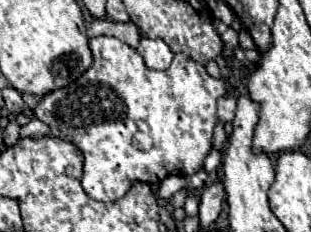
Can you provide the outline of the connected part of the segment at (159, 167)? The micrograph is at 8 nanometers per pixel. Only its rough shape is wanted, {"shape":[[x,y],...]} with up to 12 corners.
{"shape":[[117,37],[33,109],[85,157],[83,189],[193,175],[225,81]]}

